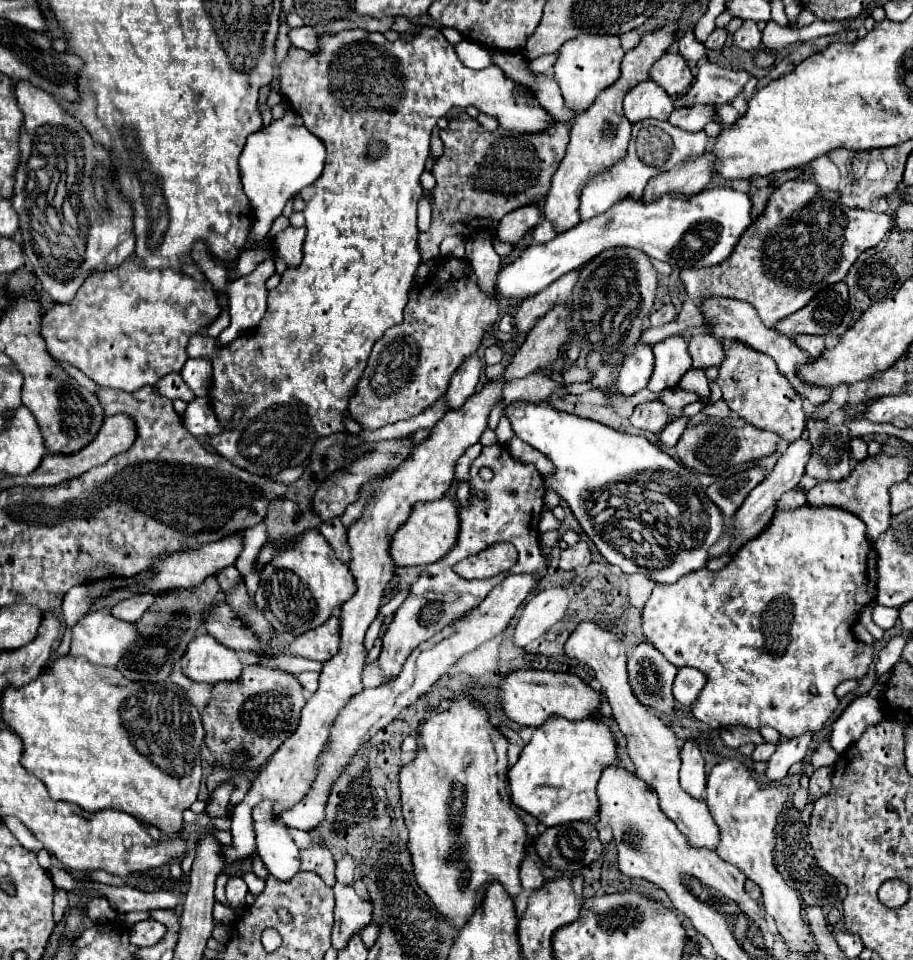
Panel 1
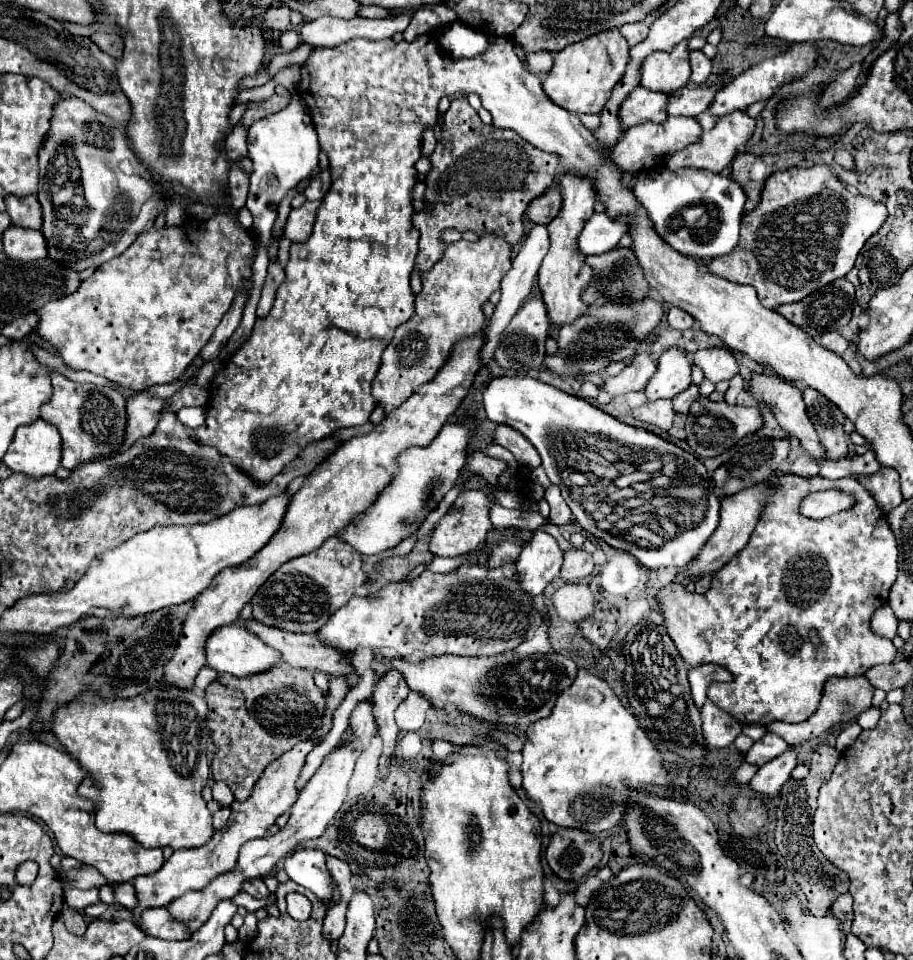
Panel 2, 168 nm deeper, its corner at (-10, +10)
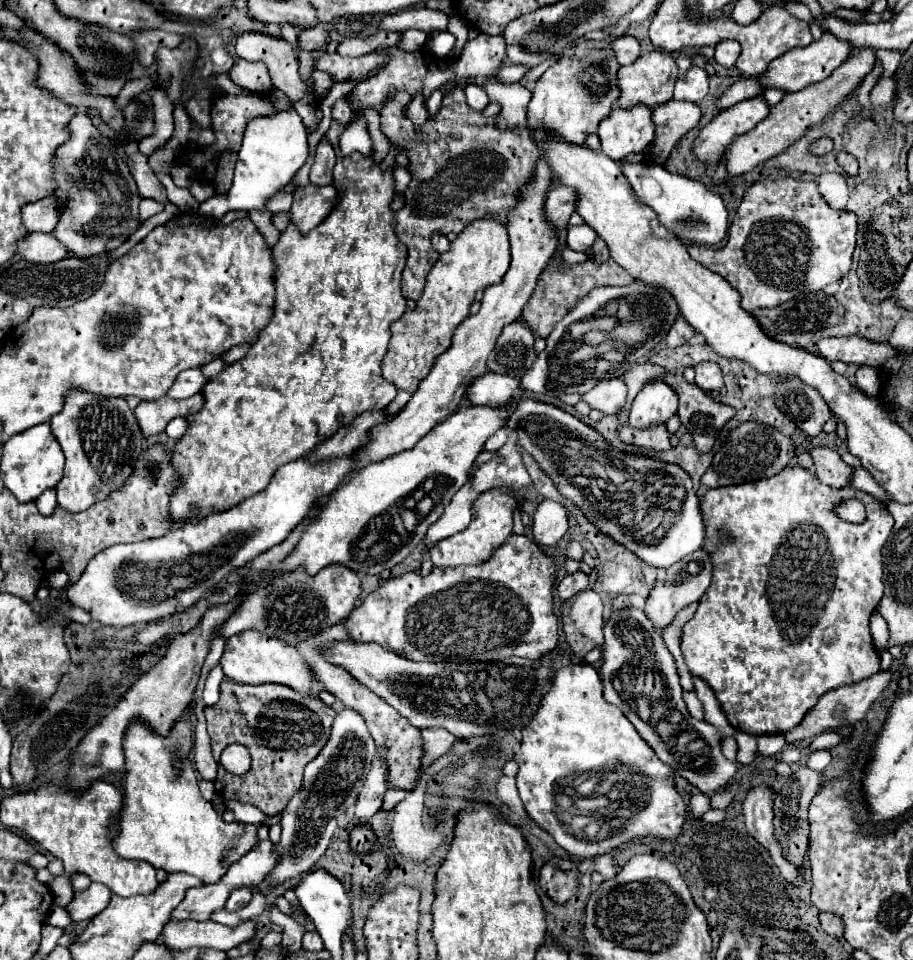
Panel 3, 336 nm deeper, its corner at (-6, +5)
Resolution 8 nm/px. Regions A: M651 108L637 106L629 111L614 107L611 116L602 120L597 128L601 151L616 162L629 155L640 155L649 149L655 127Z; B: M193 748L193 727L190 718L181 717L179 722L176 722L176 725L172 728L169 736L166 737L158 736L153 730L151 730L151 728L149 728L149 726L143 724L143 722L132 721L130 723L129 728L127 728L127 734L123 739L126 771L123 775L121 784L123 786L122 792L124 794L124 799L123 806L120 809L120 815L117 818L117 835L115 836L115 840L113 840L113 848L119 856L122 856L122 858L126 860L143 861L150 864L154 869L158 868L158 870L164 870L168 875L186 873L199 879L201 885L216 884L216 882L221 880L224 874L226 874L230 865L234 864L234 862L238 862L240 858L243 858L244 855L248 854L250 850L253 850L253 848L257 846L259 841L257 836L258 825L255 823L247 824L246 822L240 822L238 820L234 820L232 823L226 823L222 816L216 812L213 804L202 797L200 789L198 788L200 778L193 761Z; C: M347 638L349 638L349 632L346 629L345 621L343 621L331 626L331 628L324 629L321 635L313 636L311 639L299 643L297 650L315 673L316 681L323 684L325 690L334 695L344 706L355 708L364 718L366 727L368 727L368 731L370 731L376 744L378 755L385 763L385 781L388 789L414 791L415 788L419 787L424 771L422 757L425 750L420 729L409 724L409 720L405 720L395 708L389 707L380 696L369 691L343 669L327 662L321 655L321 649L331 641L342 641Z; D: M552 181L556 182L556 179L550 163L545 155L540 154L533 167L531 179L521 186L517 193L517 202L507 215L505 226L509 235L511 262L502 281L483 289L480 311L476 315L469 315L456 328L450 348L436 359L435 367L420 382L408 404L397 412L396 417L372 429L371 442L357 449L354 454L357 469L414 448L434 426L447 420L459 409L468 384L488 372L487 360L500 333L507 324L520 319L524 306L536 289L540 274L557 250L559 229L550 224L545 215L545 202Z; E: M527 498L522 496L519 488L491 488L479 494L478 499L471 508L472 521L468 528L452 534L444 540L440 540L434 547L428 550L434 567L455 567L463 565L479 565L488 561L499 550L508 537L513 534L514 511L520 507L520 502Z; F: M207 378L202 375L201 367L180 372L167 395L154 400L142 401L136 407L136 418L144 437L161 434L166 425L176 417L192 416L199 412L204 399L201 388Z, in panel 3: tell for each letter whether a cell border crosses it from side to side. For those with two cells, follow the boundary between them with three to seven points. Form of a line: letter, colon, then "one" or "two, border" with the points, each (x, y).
A: one
B: one
C: one
D: one
E: one
F: two, border (200, 393), (198, 392), (184, 399), (174, 399), (167, 395)

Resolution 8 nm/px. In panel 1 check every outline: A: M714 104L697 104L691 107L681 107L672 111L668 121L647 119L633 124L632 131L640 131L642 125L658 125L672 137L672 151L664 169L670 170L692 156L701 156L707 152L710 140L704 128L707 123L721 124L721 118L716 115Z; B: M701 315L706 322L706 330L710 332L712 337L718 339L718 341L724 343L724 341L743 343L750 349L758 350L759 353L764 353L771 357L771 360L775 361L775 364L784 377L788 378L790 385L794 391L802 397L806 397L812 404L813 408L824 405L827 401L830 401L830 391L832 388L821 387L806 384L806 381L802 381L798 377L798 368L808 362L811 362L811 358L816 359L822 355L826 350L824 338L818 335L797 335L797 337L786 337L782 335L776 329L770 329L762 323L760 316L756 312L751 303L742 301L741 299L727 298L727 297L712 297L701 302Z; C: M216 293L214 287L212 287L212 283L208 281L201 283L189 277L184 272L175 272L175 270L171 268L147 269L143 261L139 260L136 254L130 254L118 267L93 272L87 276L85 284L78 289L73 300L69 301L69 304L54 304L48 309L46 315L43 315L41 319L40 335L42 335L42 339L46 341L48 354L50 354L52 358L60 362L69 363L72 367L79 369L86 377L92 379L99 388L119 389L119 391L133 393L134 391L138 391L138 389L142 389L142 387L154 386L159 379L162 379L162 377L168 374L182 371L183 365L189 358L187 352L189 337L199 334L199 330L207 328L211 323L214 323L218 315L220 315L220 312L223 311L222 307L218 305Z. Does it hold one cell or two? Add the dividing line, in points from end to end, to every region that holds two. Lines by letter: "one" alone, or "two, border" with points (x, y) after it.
A: two, border (668, 122), (683, 130), (703, 130)
B: two, border (793, 338), (802, 348), (811, 357)
C: one

